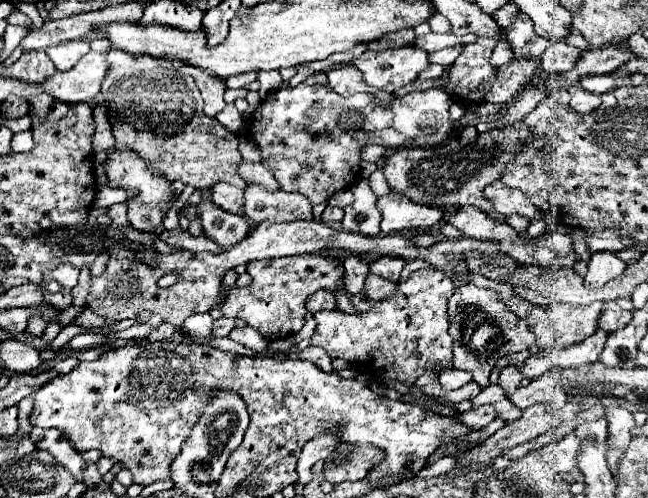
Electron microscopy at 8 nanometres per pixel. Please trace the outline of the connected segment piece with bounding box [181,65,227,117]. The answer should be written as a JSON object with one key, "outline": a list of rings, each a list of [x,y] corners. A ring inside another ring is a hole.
{"outline":[[[181,65],[181,73],[185,75],[191,75],[195,79],[195,85],[203,97],[203,111],[207,117],[215,117],[219,111],[225,109],[225,99],[223,99],[223,93],[227,89],[225,81],[223,79],[217,79],[217,77],[209,77],[205,71],[201,69],[193,69],[189,65]]]}

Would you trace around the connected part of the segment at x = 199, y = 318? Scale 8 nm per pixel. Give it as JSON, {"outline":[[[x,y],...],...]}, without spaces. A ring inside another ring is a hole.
{"outline":[[[201,313],[201,315],[193,315],[185,321],[183,329],[187,333],[193,333],[201,339],[213,339],[211,337],[211,327],[213,327],[213,317],[209,313]]]}

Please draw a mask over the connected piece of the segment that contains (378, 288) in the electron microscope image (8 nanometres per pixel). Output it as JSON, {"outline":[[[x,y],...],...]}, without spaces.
{"outline":[[[369,273],[367,279],[365,279],[365,285],[361,289],[361,293],[351,296],[351,303],[357,309],[367,309],[367,307],[371,307],[371,303],[381,301],[389,293],[393,293],[393,287],[395,287],[395,283],[385,281],[385,279],[377,277],[377,275]]]}

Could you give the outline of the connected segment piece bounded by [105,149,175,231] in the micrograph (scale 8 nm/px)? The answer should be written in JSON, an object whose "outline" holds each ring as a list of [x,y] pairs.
{"outline":[[[111,149],[109,157],[105,161],[107,167],[107,175],[109,175],[109,183],[111,187],[135,187],[139,189],[139,195],[133,197],[127,207],[129,207],[129,221],[135,229],[139,231],[153,231],[165,217],[165,213],[169,211],[169,207],[175,201],[175,195],[169,191],[169,181],[165,181],[163,177],[157,177],[157,173],[153,173],[145,161],[141,161],[141,157],[137,157],[137,153],[129,153],[129,149]]]}

